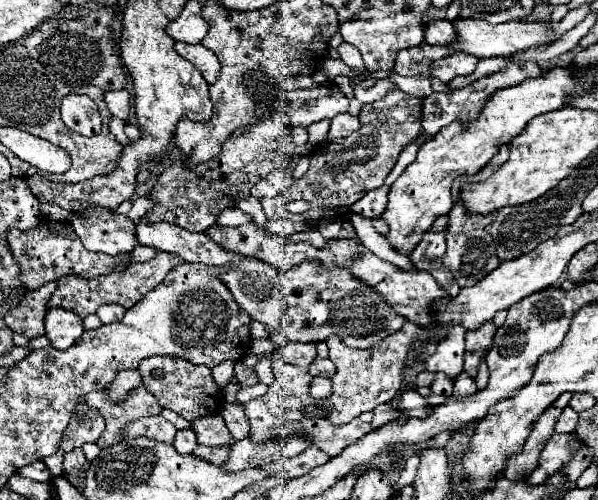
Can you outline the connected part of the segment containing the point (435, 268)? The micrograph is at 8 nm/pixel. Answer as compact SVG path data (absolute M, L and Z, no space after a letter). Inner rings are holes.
M428 232L422 240L422 244L418 244L418 248L410 254L410 262L424 272L430 272L434 276L434 280L440 284L442 290L446 290L450 296L454 296L454 292L458 292L458 282L454 280L452 272L442 264L442 256L446 250L446 242L442 234L434 234Z

